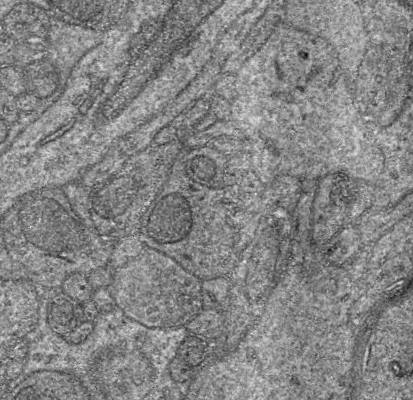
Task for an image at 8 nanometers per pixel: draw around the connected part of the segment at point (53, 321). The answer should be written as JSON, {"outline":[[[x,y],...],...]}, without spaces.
{"outline":[[[61,289],[58,290],[48,305],[50,328],[58,335],[65,337],[84,321],[82,305]]]}

